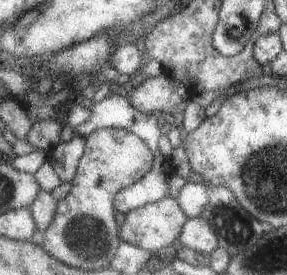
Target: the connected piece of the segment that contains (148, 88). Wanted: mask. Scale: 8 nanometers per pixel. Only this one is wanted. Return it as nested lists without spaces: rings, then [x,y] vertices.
[[[164,72],[160,76],[144,79],[127,94],[134,106],[145,113],[178,112],[194,96],[183,82]]]

